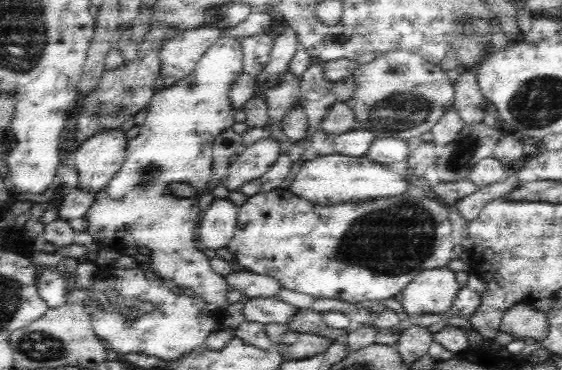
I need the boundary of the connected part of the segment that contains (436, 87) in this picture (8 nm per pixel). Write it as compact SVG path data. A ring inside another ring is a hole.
M388 52L354 70L356 91L350 100L360 127L375 138L398 137L408 142L431 128L454 103L454 87L448 74L439 65L412 52Z

